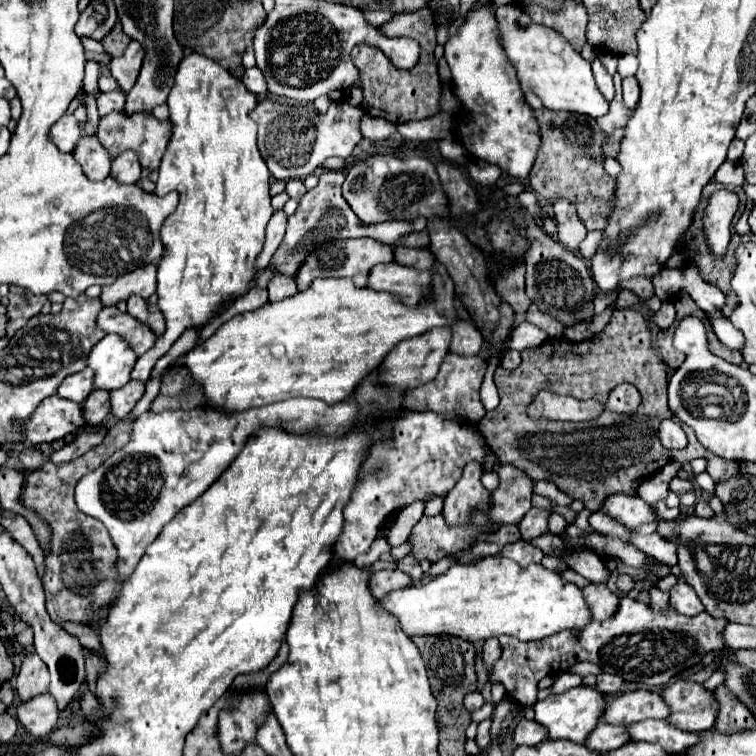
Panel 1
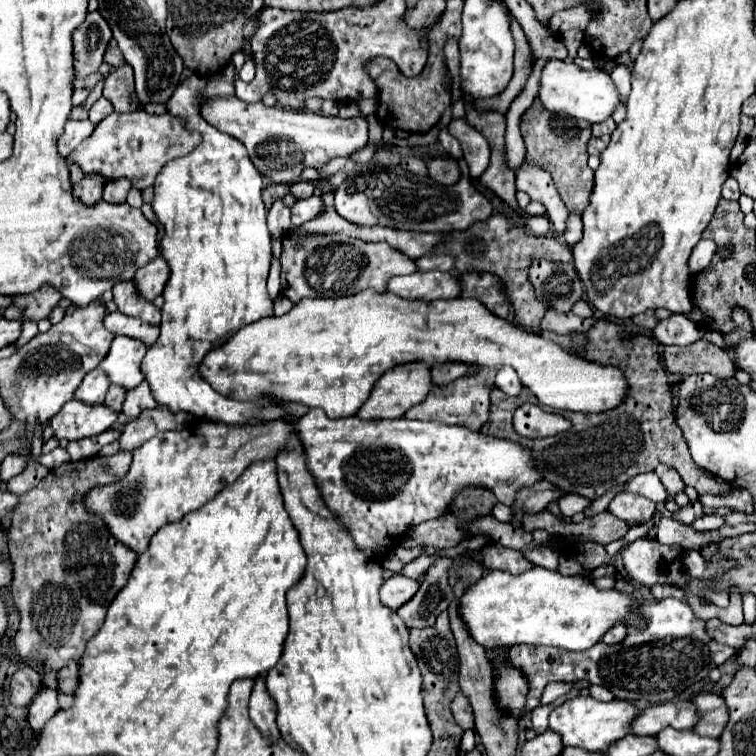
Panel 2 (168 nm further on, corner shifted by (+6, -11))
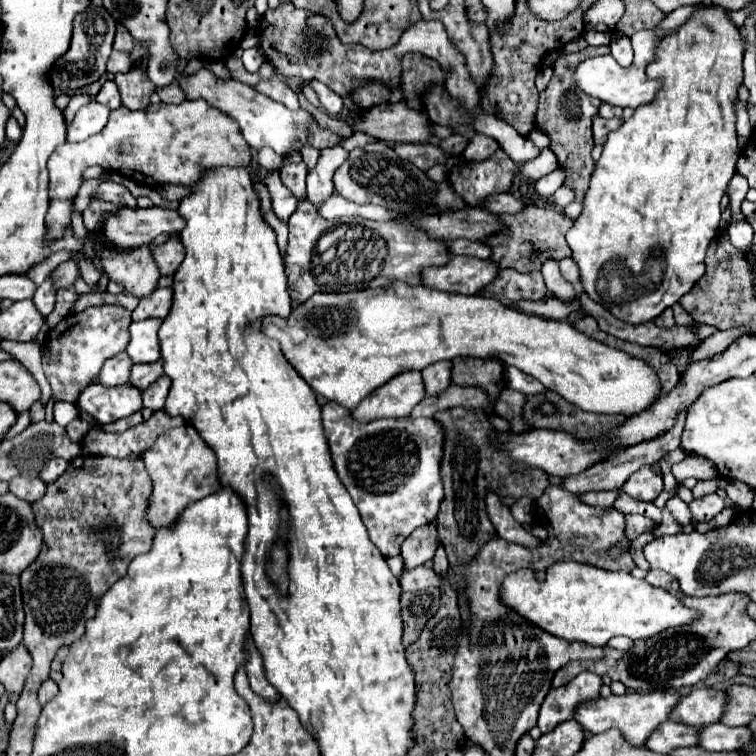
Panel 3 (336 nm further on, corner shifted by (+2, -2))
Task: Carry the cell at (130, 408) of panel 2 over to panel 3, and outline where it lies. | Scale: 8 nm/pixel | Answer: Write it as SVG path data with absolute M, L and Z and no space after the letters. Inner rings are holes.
M161 376L157 382L153 382L149 388L145 388L143 390L143 406L151 408L151 410L161 410L165 404L165 398L169 394L169 386L171 386L171 378Z

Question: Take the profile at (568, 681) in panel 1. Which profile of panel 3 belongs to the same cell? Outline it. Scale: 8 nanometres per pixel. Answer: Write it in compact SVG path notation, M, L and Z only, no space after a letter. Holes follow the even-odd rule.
M581 672L577 678L573 678L573 682L559 688L551 688L539 712L537 726L541 728L541 732L547 734L557 724L571 720L581 702L599 698L601 686L603 686L601 676L593 672Z

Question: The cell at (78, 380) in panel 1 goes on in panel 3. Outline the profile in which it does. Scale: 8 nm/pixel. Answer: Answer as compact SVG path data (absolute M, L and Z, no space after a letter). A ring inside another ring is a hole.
M121 352L121 354L109 358L103 364L103 368L101 368L99 376L97 376L97 382L105 384L105 386L125 384L125 382L129 382L129 370L131 370L131 366L133 366L133 362L129 362L129 354Z

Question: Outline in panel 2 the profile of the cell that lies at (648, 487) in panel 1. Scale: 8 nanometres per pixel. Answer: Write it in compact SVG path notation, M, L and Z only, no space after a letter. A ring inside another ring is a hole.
M659 465L657 467L657 471L655 471L657 475L659 475L659 479L661 479L661 483L665 485L665 489L667 489L667 493L671 495L671 497L675 497L679 491L683 491L683 487L685 487L685 483L683 483L683 479L679 477L679 473L673 469L673 467L667 467L667 465Z

